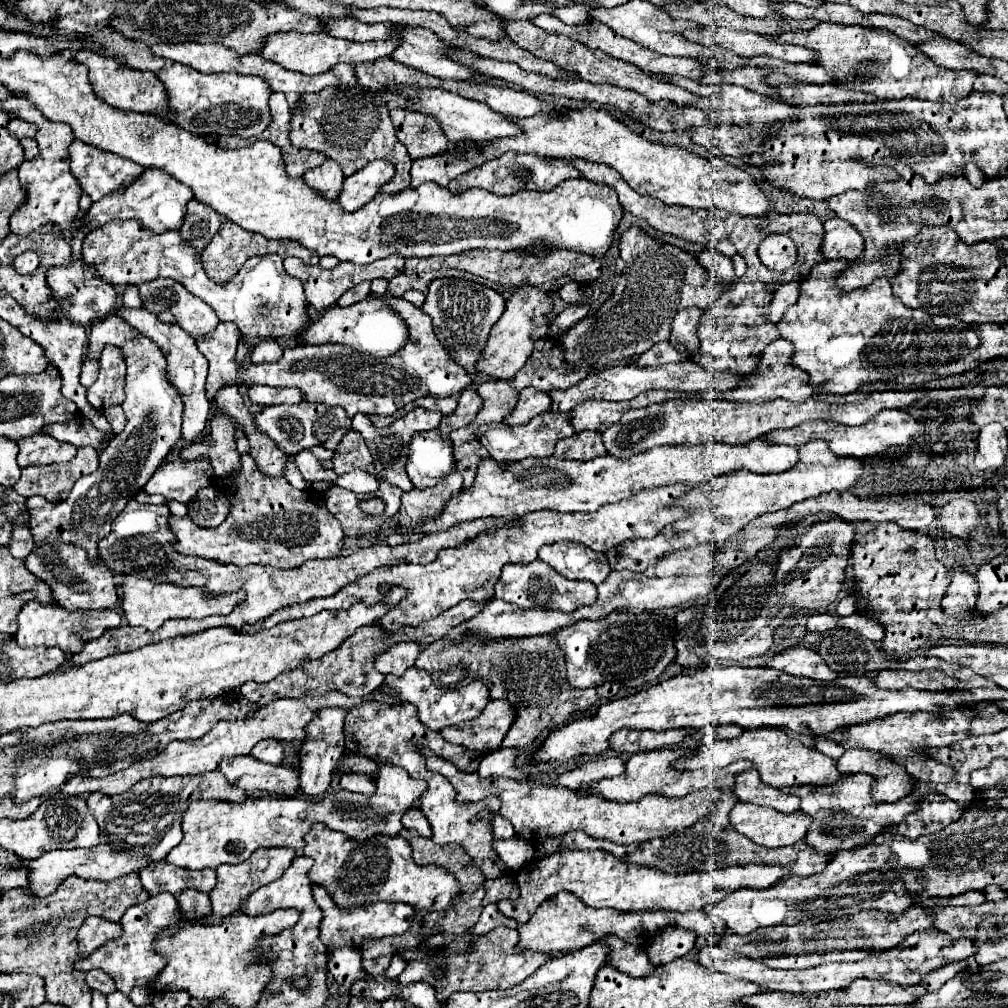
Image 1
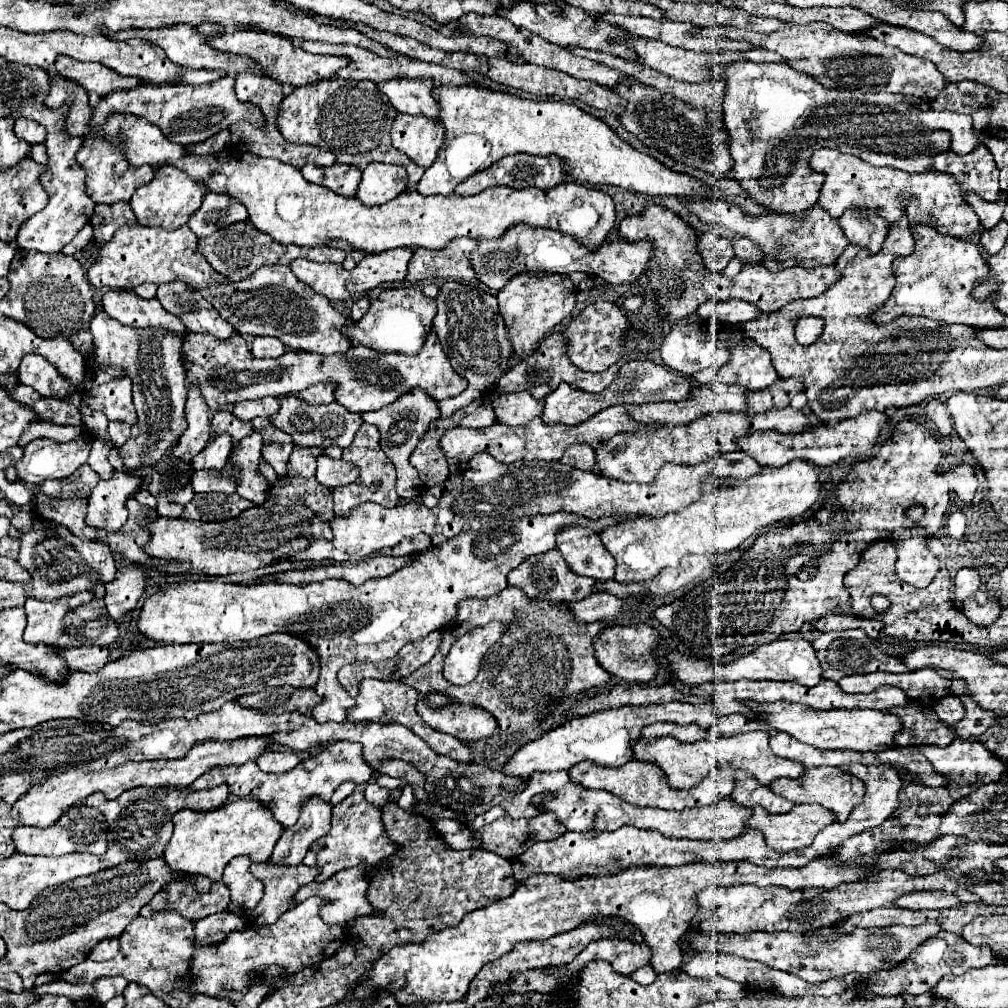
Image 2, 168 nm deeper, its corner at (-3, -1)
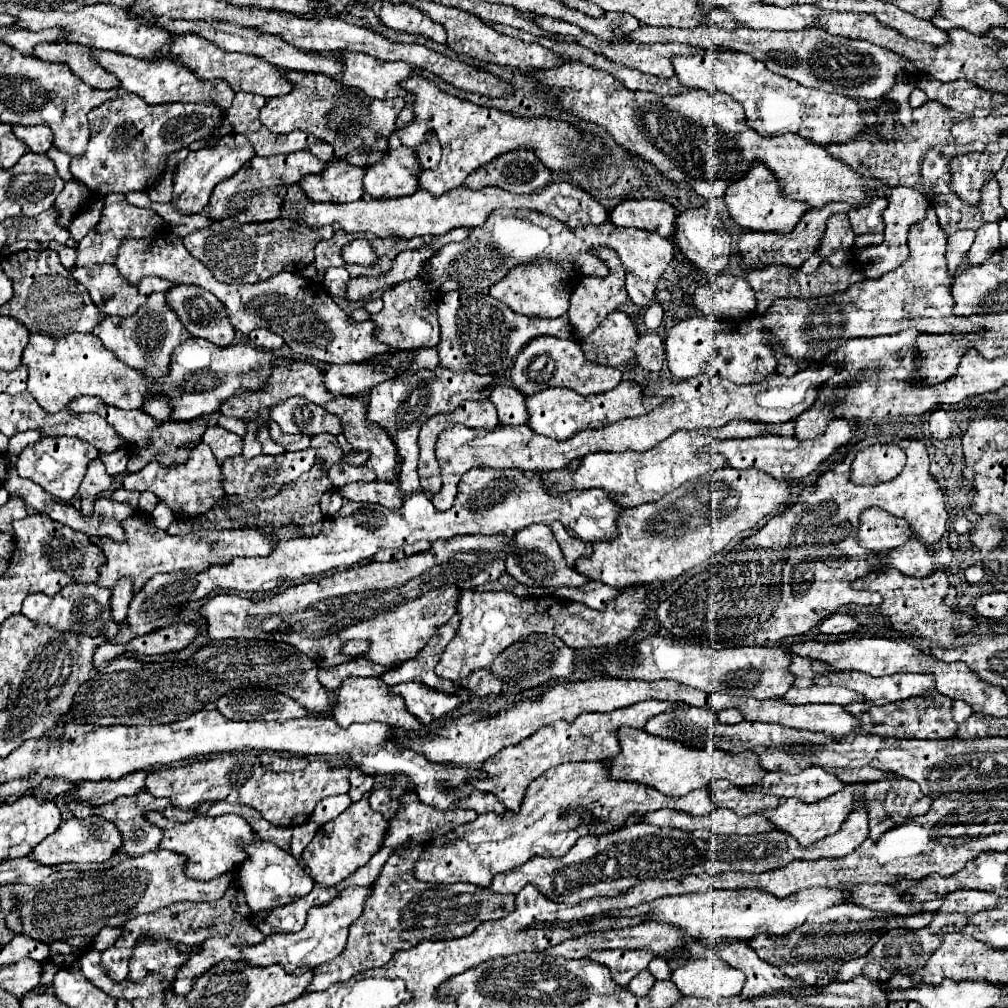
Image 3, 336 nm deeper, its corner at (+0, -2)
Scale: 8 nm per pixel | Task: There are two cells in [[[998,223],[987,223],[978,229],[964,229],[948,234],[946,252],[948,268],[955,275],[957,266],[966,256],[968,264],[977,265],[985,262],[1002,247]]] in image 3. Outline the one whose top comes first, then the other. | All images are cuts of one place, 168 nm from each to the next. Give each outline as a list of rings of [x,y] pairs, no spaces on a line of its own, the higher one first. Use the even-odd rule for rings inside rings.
[[[987,223],[976,229],[975,241],[968,250],[968,264],[977,265],[985,262],[992,254],[1002,247],[998,223]]]
[[[964,229],[948,234],[946,257],[951,274],[956,274],[957,266],[967,256],[968,250],[971,249],[971,245],[975,241],[975,235],[976,229]]]

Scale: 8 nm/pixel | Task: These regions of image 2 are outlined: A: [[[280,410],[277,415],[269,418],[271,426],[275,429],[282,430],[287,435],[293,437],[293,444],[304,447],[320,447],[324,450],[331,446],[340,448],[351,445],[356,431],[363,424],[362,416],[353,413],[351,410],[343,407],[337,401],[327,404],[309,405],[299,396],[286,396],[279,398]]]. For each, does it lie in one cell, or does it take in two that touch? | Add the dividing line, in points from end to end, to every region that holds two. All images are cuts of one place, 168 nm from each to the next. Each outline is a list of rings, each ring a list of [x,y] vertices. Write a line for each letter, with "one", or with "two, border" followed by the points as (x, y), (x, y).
A: one

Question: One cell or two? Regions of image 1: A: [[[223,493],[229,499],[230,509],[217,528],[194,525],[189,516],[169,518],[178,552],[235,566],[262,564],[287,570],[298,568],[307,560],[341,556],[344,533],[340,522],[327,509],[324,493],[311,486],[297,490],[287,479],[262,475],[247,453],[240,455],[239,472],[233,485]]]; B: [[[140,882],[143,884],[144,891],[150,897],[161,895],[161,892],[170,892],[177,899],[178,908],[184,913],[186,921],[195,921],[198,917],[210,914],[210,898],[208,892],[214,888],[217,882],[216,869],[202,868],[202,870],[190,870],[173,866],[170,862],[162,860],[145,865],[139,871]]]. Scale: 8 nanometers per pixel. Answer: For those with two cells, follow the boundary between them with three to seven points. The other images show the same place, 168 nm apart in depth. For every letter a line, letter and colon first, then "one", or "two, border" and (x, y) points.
A: one
B: two, border (207, 894), (199, 888), (187, 887), (176, 897)

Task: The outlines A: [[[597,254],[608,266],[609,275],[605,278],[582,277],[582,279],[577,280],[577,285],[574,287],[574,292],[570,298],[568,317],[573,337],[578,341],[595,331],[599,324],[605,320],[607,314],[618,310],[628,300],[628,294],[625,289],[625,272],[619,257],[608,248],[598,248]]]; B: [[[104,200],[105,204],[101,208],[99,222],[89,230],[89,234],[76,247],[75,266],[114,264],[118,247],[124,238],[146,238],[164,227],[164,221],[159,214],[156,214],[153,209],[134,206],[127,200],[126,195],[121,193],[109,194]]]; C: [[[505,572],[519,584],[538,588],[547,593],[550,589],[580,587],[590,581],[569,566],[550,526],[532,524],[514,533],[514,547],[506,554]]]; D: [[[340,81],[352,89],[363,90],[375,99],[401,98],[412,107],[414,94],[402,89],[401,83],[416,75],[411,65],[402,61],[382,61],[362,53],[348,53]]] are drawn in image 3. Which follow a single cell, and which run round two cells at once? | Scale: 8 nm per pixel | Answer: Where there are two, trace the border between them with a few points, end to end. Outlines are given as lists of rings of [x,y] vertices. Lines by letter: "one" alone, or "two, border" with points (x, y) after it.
A: one
B: one
C: one
D: one

